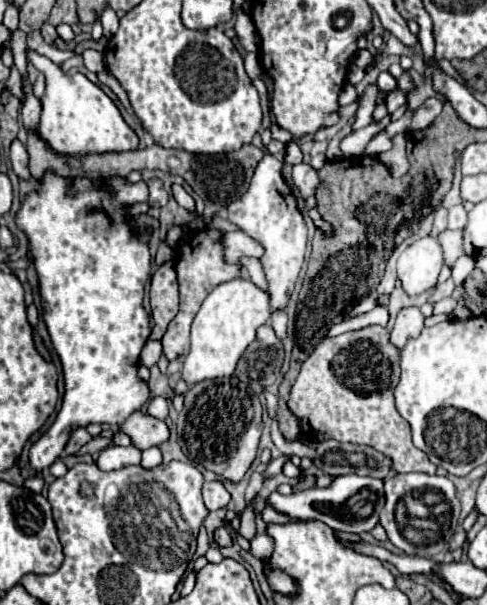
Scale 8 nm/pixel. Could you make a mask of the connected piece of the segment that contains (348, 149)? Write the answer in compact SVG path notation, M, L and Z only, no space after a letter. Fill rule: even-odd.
M386 115L386 117L384 117L382 121L378 121L378 123L374 121L372 125L364 127L364 129L352 131L348 137L342 139L342 145L340 145L342 153L344 153L346 157L360 157L360 155L366 151L366 145L370 143L370 139L372 139L378 131L382 131L388 123L390 123L390 115Z

